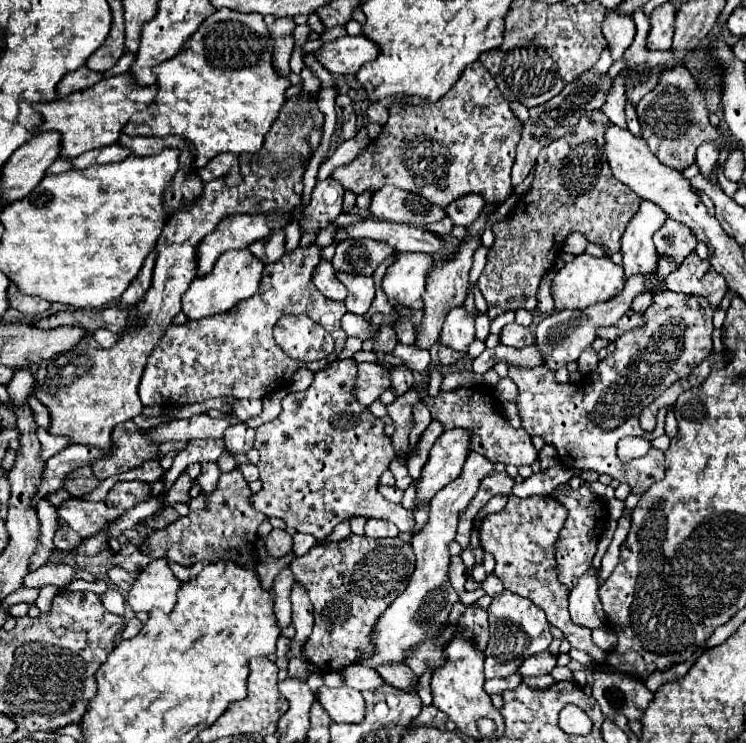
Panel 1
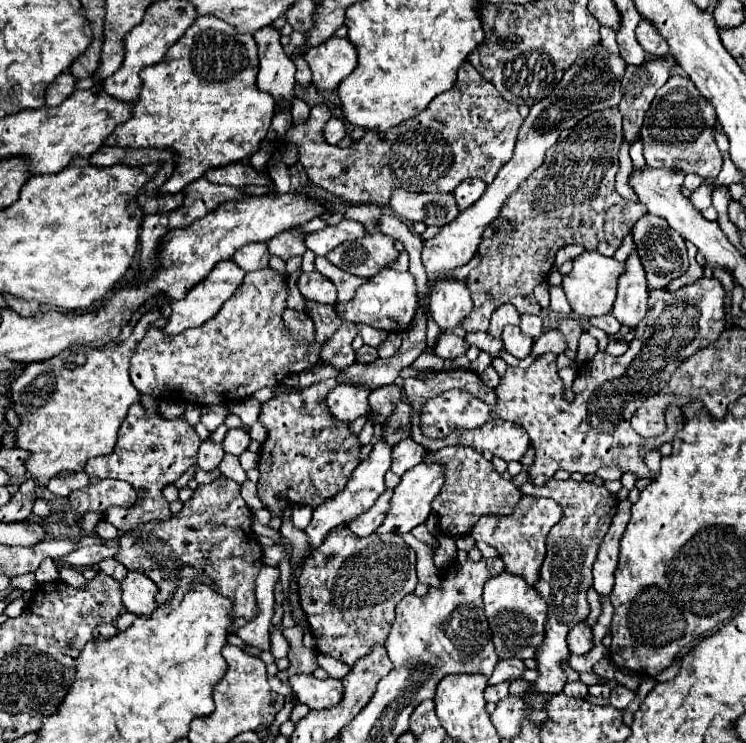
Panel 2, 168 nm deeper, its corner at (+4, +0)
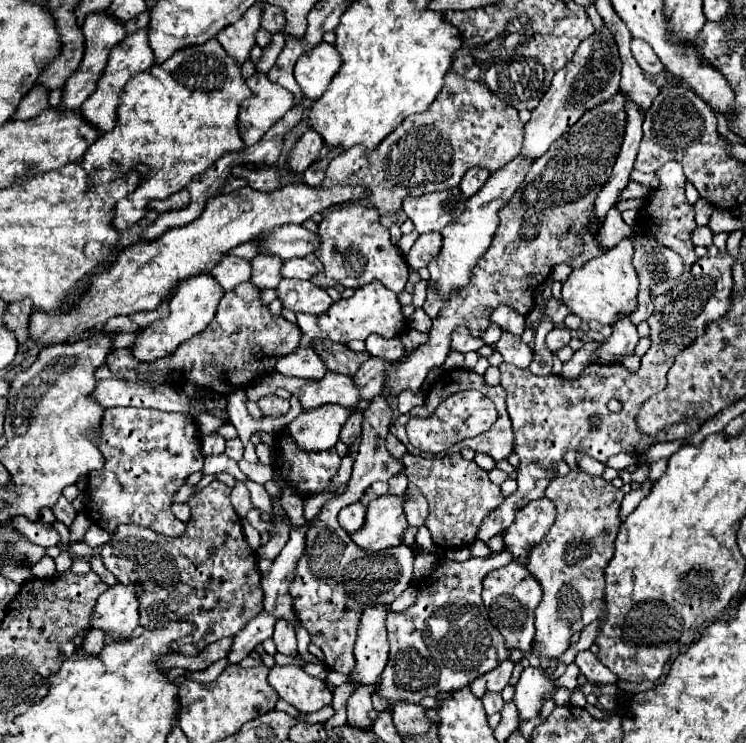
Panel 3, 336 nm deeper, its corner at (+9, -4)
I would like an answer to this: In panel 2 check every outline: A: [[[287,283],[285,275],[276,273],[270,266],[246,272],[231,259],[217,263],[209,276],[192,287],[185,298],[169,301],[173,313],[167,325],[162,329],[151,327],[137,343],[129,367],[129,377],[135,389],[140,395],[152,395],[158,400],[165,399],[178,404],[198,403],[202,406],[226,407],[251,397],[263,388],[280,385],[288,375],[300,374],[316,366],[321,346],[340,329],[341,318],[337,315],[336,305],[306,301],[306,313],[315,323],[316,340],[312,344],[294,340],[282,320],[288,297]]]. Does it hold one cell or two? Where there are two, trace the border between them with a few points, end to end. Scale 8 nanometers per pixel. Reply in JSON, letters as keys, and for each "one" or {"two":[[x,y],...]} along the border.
{"A":{"two":[[246,272],[216,314],[203,324],[176,335],[166,335],[162,329]]}}

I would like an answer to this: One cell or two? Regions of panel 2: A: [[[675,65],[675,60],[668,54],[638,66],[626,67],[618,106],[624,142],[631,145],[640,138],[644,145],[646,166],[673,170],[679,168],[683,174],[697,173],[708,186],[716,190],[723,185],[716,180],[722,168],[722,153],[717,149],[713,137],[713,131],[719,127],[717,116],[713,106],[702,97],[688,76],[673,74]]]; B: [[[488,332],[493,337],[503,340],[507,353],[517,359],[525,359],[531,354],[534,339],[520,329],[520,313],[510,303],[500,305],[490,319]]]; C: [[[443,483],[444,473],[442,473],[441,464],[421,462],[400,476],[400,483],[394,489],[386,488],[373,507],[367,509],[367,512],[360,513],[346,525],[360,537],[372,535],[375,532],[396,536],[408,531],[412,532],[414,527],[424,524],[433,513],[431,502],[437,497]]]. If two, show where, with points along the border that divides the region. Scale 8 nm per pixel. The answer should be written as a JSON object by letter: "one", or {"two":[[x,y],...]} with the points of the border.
{"A":{"two":[[672,73],[656,91],[648,106],[640,126],[640,137]]},"B":{"two":[[519,326],[507,324],[502,329],[500,337]]},"C":{"two":[[392,490],[388,498],[388,508],[376,531]]}}

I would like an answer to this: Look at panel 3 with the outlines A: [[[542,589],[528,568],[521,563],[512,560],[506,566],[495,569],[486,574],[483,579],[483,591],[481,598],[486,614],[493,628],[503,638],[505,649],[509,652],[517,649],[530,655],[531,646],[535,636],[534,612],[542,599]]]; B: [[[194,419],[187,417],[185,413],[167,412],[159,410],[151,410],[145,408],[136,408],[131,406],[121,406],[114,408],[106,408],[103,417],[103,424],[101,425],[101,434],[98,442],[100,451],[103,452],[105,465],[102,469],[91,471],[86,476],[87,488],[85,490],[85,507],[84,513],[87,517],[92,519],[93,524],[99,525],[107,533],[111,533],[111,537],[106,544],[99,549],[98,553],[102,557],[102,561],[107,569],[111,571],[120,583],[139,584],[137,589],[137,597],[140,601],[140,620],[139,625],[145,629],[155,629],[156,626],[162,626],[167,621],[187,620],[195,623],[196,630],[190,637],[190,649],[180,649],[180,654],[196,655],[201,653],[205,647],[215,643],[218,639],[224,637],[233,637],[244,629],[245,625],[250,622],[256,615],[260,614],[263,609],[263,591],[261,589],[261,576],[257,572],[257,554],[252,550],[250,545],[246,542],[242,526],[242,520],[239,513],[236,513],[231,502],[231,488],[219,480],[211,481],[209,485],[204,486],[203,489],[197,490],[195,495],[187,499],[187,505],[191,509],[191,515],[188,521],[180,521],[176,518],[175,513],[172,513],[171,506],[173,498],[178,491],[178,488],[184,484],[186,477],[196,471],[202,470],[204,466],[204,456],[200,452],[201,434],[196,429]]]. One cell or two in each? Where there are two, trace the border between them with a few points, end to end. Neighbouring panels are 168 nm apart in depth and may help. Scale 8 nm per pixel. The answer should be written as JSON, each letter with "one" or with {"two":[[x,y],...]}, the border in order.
{"A":"one","B":{"two":[[185,522],[184,532],[179,536],[168,536],[135,523],[120,524],[113,534]]}}

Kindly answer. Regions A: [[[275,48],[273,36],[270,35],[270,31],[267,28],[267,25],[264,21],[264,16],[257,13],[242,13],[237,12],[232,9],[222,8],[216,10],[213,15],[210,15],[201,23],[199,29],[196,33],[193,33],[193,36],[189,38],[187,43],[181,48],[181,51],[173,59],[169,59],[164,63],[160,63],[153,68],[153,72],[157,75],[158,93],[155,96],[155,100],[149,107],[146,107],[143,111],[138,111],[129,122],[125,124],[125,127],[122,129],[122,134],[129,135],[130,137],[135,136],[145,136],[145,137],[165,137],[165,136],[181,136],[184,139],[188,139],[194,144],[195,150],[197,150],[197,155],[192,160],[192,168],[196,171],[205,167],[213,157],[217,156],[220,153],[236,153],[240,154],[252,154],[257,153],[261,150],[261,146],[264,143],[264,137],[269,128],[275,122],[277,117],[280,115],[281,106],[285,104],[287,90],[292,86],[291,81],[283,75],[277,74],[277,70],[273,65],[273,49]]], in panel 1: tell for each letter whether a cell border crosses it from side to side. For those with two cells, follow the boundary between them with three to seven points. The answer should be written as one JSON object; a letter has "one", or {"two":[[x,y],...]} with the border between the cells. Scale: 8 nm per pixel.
{"A":"one"}

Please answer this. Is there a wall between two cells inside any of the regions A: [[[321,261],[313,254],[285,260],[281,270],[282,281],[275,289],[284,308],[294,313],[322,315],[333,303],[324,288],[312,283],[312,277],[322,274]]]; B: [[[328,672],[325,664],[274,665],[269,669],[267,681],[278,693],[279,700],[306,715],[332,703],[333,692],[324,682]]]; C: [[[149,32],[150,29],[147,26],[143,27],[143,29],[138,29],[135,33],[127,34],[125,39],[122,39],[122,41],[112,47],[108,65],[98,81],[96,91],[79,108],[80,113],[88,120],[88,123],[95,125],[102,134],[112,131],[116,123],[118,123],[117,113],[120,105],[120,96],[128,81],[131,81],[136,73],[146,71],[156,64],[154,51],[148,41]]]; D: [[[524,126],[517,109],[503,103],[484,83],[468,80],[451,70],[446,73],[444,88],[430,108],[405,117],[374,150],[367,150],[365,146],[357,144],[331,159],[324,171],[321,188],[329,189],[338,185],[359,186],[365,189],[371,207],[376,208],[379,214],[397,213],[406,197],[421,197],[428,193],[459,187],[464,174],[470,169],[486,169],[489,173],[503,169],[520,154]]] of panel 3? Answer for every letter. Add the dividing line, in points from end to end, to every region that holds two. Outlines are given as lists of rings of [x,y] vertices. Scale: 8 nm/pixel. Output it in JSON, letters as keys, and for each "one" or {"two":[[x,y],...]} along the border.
{"A":{"two":[[282,278],[294,277],[310,280]]},"B":{"two":[[298,666],[306,673],[323,681]]},"C":"one","D":"one"}

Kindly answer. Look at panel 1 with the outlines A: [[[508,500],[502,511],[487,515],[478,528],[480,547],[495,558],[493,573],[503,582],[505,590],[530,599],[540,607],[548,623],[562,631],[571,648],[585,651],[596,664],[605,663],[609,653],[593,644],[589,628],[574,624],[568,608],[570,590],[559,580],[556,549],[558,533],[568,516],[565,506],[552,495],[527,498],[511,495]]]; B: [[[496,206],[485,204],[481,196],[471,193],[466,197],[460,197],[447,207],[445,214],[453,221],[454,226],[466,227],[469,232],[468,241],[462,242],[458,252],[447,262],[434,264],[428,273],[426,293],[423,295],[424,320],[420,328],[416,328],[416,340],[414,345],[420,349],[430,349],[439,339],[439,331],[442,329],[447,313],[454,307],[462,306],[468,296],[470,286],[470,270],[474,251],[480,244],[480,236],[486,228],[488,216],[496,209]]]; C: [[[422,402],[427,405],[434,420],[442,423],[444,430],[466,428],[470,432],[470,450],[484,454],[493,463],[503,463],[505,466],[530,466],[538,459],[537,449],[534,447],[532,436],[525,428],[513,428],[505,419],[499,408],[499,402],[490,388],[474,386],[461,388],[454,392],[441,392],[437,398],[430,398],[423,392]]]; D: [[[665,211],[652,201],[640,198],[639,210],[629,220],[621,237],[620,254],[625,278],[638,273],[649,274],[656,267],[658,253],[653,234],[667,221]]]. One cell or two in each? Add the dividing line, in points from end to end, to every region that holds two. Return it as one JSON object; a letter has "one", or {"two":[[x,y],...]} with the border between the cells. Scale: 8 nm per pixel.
{"A":"one","B":{"two":[[486,204],[473,223],[466,227]]},"C":"one","D":"one"}

